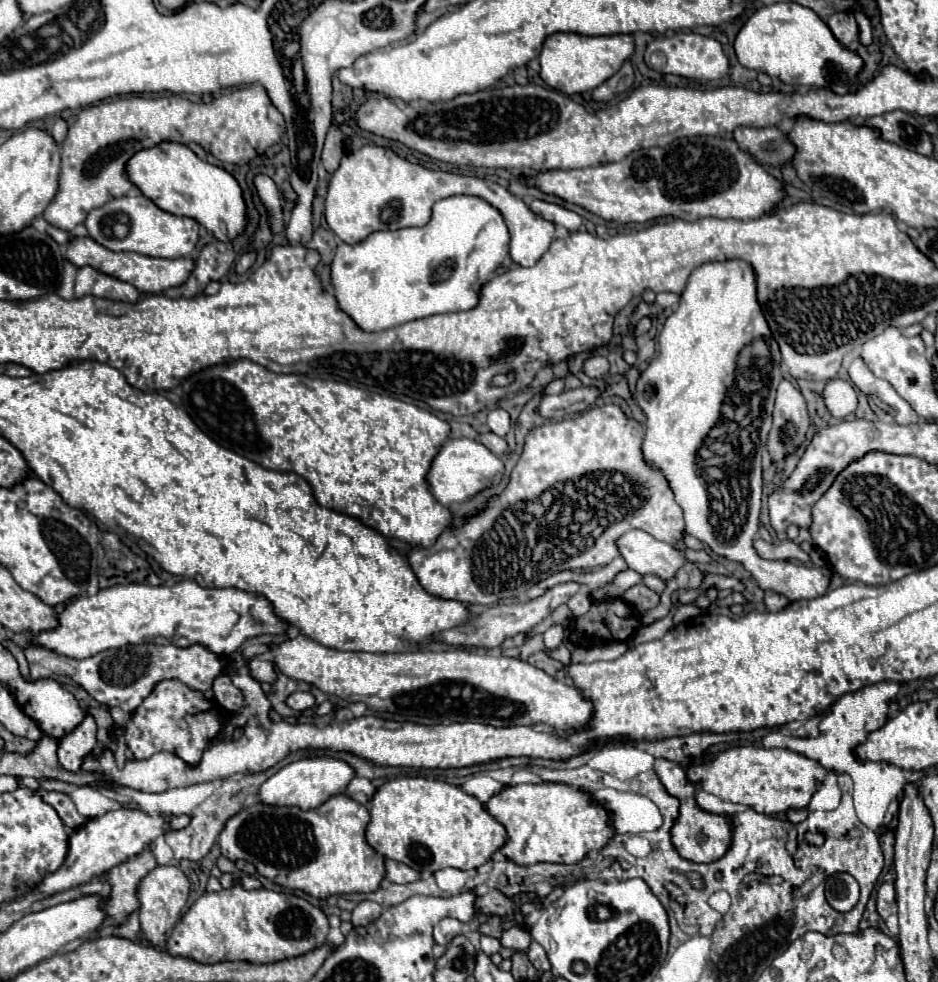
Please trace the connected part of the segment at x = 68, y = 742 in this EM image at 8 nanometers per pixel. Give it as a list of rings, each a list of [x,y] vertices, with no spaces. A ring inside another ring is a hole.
[[[87,715],[69,735],[65,735],[65,739],[57,743],[59,745],[57,755],[59,755],[59,763],[63,765],[63,769],[71,773],[81,771],[81,763],[85,763],[85,759],[93,755],[97,747],[95,733],[97,733],[95,719]]]

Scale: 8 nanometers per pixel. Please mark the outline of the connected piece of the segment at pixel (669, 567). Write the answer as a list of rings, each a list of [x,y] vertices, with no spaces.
[[[629,531],[619,541],[617,547],[627,561],[629,569],[641,575],[655,575],[663,581],[675,577],[679,567],[685,565],[685,551],[669,543],[653,539],[645,531]]]

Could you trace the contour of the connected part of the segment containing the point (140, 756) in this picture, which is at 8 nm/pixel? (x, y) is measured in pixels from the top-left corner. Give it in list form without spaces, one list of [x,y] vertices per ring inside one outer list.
[[[163,679],[153,687],[149,697],[131,713],[131,719],[117,727],[123,729],[121,739],[131,753],[131,759],[143,761],[159,751],[169,751],[185,763],[197,767],[205,749],[209,749],[227,727],[227,719],[225,711],[217,701],[205,699],[201,691],[193,691],[179,679]]]

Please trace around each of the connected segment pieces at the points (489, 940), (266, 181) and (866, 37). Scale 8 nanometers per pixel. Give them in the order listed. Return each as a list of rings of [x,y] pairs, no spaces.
[[[487,935],[481,937],[481,951],[483,951],[483,953],[493,955],[493,953],[497,953],[497,951],[501,951],[501,949],[503,949],[503,947],[501,947],[499,939],[493,939],[493,937],[487,937]]]
[[[257,175],[255,177],[255,185],[259,191],[261,201],[267,205],[269,209],[269,223],[273,233],[281,233],[283,231],[283,215],[281,215],[281,201],[279,201],[279,191],[273,183],[271,177],[267,175]]]
[[[855,9],[854,15],[859,28],[861,45],[871,45],[873,43],[873,25],[871,25],[869,17],[861,9]]]

